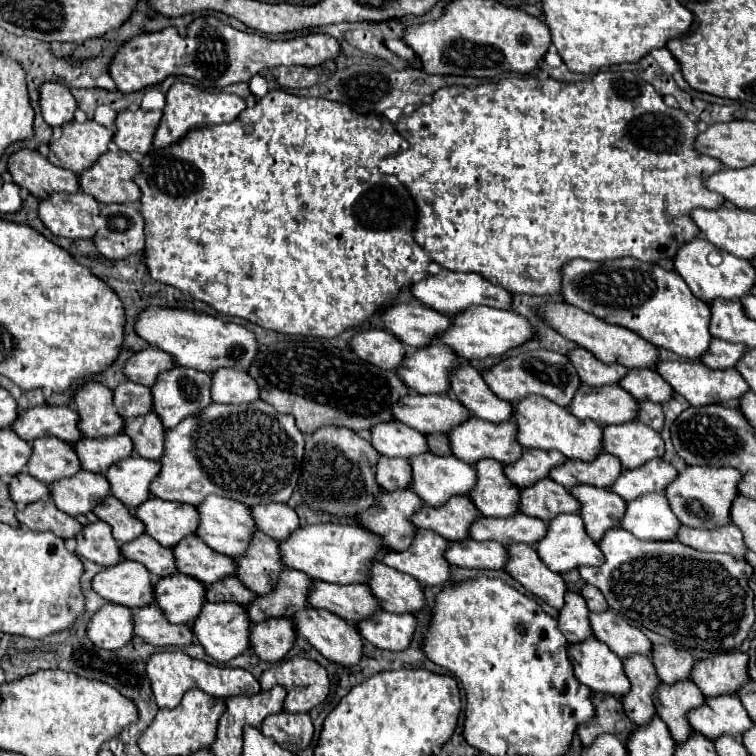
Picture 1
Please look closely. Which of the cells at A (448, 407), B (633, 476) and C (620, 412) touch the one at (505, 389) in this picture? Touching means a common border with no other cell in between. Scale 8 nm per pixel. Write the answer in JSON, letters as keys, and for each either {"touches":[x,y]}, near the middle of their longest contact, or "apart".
{"A":"apart","B":"apart","C":{"touches":[574,396]}}

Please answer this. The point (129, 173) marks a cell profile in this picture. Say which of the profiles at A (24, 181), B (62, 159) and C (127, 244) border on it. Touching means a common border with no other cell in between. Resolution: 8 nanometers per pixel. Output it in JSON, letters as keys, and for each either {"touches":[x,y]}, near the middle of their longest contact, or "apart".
{"A":{"touches":[79,183]},"B":{"touches":[93,163]},"C":{"touches":[118,203]}}

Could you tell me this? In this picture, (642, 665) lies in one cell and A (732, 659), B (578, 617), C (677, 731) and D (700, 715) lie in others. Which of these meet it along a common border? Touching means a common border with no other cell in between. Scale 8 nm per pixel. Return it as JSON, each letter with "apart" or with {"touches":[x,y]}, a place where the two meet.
{"A":"apart","B":"apart","C":{"touches":[654,700]},"D":"apart"}

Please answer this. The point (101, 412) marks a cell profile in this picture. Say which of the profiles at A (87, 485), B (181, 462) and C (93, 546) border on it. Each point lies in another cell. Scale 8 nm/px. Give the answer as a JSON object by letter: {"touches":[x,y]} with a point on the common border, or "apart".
{"A":"apart","B":"apart","C":"apart"}

